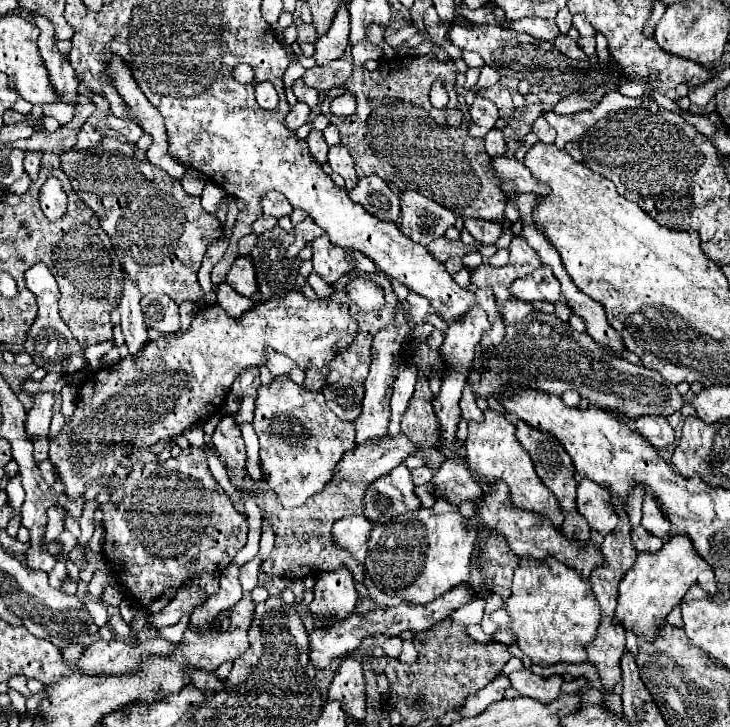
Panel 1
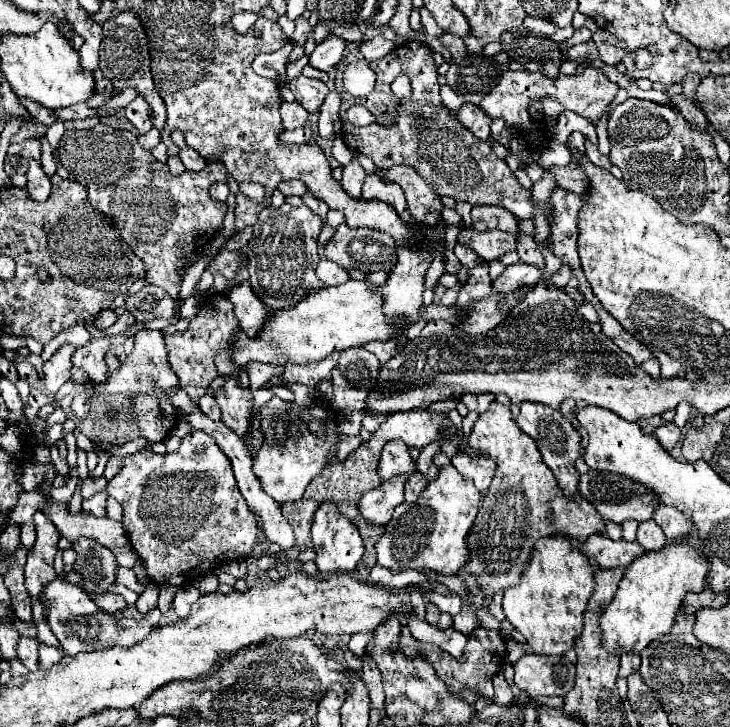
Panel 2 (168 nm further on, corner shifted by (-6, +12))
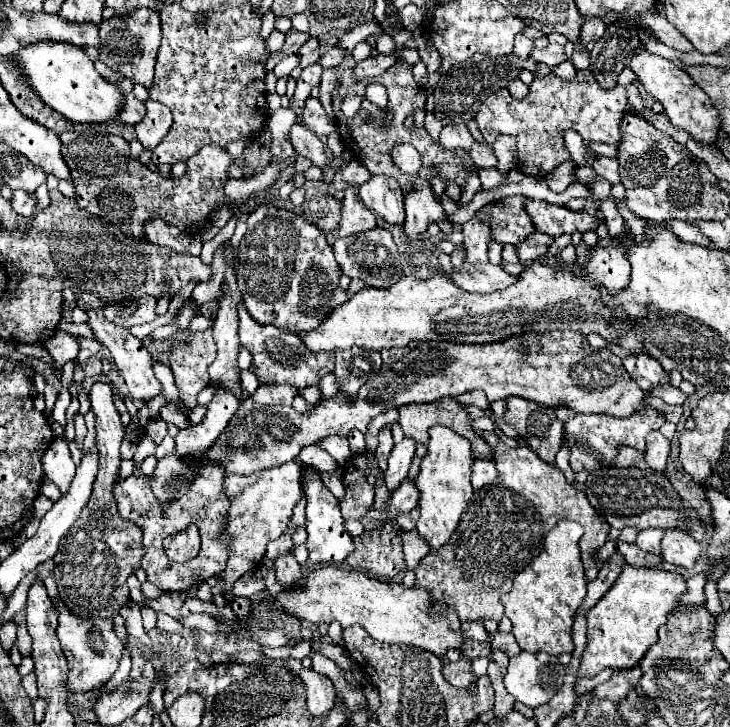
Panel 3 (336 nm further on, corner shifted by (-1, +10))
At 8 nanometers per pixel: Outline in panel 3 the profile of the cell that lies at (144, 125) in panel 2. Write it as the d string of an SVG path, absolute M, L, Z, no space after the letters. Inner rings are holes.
M147 100L145 108L147 108L147 114L139 124L135 124L135 132L137 132L137 140L145 148L153 150L161 142L161 138L167 134L169 126L173 124L173 116L167 106L155 100Z

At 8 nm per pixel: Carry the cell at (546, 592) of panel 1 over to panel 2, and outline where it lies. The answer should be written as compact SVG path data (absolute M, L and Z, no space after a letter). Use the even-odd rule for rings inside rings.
M546 536L534 544L532 560L520 584L506 590L504 594L506 618L526 638L534 654L566 654L570 648L574 648L574 642L582 632L582 618L584 618L586 604L594 592L592 576L594 576L594 570L592 570L590 560L586 558L582 550L574 548L566 536Z

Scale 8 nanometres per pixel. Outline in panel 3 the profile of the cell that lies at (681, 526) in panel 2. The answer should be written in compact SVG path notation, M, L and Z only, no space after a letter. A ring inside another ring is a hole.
M679 528L665 530L661 548L663 548L663 558L669 564L675 564L681 568L693 568L697 558L703 554L701 546L691 538L691 534Z

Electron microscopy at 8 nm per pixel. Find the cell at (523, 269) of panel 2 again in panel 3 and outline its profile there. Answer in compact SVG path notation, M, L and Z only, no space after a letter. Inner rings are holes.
M463 264L461 268L453 270L453 282L467 290L467 292L475 292L475 294L489 294L493 290L503 290L515 282L519 282L519 276L513 276L509 272L505 272L501 266L493 266L493 264Z

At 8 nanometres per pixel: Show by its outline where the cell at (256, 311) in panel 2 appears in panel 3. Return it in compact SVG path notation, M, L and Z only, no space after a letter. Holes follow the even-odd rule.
M243 300L239 304L239 340L241 346L245 346L253 354L253 372L261 384L289 384L295 388L315 386L325 374L333 372L335 366L335 352L309 352L303 342L291 334L289 330L279 330L277 326L263 326L259 322L253 322L253 318L247 314L247 308L243 306Z

